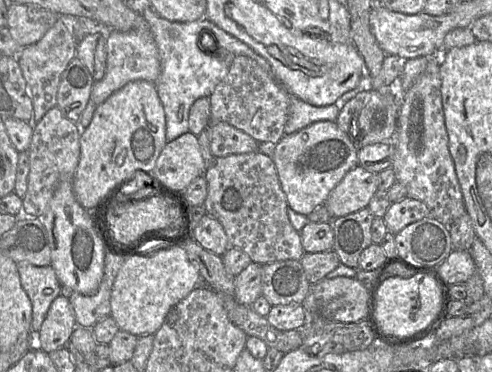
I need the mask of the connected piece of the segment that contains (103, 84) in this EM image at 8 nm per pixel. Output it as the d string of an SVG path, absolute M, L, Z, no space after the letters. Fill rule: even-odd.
M150 29L127 32L110 30L106 39L106 55L105 75L101 80L94 82L91 91L90 100L97 106L131 81L145 80L155 83L160 75L160 56Z

